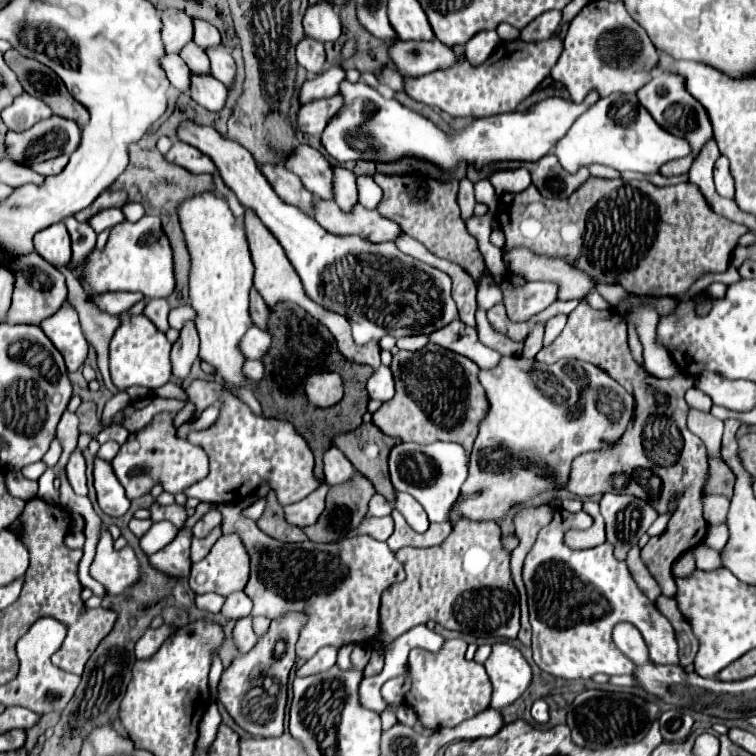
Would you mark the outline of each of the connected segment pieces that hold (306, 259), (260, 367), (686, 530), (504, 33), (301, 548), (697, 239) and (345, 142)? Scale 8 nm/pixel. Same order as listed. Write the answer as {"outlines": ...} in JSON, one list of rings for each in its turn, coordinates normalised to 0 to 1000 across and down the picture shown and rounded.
{"outlines":[[[[246,159],[233,169],[233,183],[280,209],[296,243],[312,257],[317,270],[336,278],[370,320],[399,370],[405,392],[437,413],[455,415],[466,429],[466,444],[474,455],[503,450],[511,442],[521,447],[569,442],[606,421],[593,362],[529,333],[521,320],[489,320],[474,312],[447,312],[429,304],[394,272],[370,265],[344,230],[333,204],[280,167]]],[[[325,476],[323,479],[323,495],[333,500],[335,504],[340,505],[349,500],[349,483],[344,476]]],[[[767,402],[754,415],[754,423],[743,442],[728,458],[718,459],[708,476],[730,481],[741,474],[765,474],[783,481],[796,481],[796,487],[810,500],[820,500],[820,508],[831,519],[836,519],[841,529],[836,561],[828,563],[825,574],[815,582],[815,587],[804,587],[794,595],[772,598],[759,606],[746,648],[767,659],[802,651],[836,653],[862,664],[862,669],[870,677],[881,675],[881,667],[889,659],[889,653],[905,651],[897,664],[897,675],[886,685],[886,709],[899,704],[907,717],[902,722],[894,722],[894,717],[889,717],[884,706],[876,706],[870,712],[860,712],[857,720],[849,725],[849,735],[854,741],[852,746],[870,770],[876,786],[892,788],[894,778],[889,767],[889,741],[894,741],[907,728],[923,722],[937,704],[937,693],[929,683],[926,664],[926,651],[931,646],[937,624],[937,606],[931,601],[931,587],[926,585],[926,579],[907,566],[910,534],[905,529],[905,521],[910,513],[918,511],[918,503],[910,497],[889,497],[884,503],[876,503],[857,495],[849,484],[839,479],[831,463],[831,442],[825,423],[812,410],[786,410],[778,402]]],[[[661,32],[656,37],[656,42],[659,42],[659,48],[661,48],[664,56],[675,56],[675,53],[683,53],[688,48],[688,40],[680,37],[680,34],[675,34],[675,32]]],[[[333,656],[328,661],[317,661],[310,667],[291,667],[288,675],[294,677],[294,706],[315,706],[320,720],[328,722],[328,735],[333,743],[331,765],[323,783],[336,796],[333,815],[352,815],[368,817],[368,810],[376,807],[397,807],[407,812],[407,825],[397,836],[392,849],[392,868],[399,873],[413,870],[418,860],[426,854],[455,854],[455,852],[476,852],[489,849],[500,836],[500,804],[503,804],[503,786],[521,770],[534,767],[534,754],[529,743],[524,743],[521,730],[511,722],[511,717],[500,717],[492,709],[474,709],[466,714],[452,714],[447,720],[418,720],[418,717],[399,717],[399,720],[378,720],[362,712],[354,712],[336,688],[323,685],[317,677],[333,667]]],[[[780,233],[754,262],[746,265],[720,262],[709,246],[698,246],[685,257],[669,254],[661,259],[656,291],[669,312],[669,325],[696,325],[709,336],[743,339],[762,354],[783,362],[786,373],[815,373],[828,386],[833,386],[833,381],[849,381],[852,392],[868,392],[868,384],[878,392],[902,389],[929,362],[958,360],[979,312],[992,307],[989,299],[966,294],[963,288],[942,280],[915,241],[870,249],[854,238],[828,241],[823,235],[804,238],[786,233]]],[[[476,106],[450,108],[447,124],[455,130],[455,138],[450,148],[444,148],[444,153],[434,161],[434,167],[423,180],[426,193],[442,212],[513,214],[513,212],[526,212],[532,206],[553,206],[590,225],[601,222],[608,212],[616,217],[624,214],[630,222],[661,212],[709,214],[720,204],[730,201],[735,188],[746,180],[746,175],[751,175],[757,161],[794,130],[788,119],[778,122],[767,138],[735,127],[720,130],[706,143],[698,143],[693,148],[669,148],[669,151],[630,156],[608,177],[595,180],[587,177],[579,167],[574,167],[566,156],[534,143],[521,130],[508,130],[497,116]]]]}

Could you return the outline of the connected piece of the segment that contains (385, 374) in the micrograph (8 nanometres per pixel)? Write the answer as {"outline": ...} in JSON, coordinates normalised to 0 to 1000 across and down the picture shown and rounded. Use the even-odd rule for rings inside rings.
{"outline":[[[500,484],[492,497],[487,500],[487,508],[484,508],[484,516],[489,521],[492,529],[503,529],[503,532],[511,532],[519,526],[521,521],[521,505],[519,505],[519,495],[513,489],[513,484]]]}

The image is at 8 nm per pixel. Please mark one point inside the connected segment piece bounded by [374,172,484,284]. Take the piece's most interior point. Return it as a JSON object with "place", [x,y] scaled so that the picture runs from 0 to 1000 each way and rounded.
{"place":[563,276]}

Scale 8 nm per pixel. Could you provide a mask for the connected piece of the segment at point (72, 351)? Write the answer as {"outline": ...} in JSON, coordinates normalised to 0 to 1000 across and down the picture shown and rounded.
{"outline":[[[85,399],[82,407],[71,418],[61,421],[53,429],[53,434],[85,471],[87,489],[101,492],[111,481],[114,468],[116,468],[101,410],[90,399]]]}

